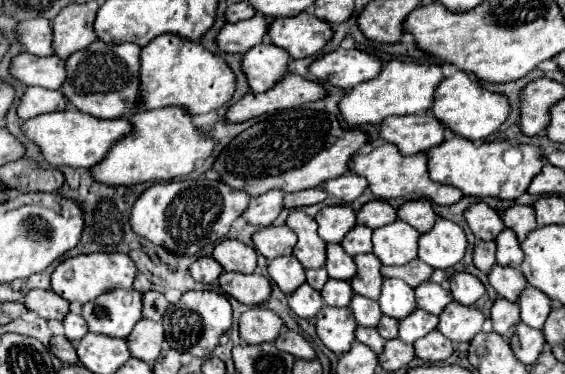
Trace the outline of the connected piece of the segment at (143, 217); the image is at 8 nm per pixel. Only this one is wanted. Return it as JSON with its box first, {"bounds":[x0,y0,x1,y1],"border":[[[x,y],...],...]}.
{"bounds":[130,180,250,254],"border":[[[172,180],[150,186],[134,204],[130,224],[132,230],[146,240],[168,248],[174,254],[196,254],[204,246],[220,242],[228,234],[232,222],[244,214],[250,196],[228,188],[224,182],[202,180]]]}

